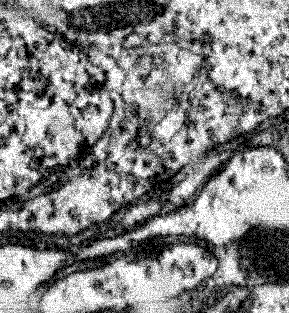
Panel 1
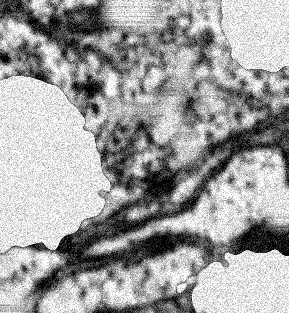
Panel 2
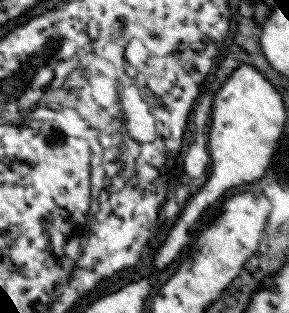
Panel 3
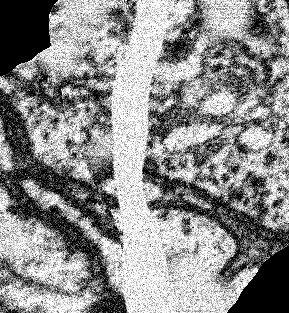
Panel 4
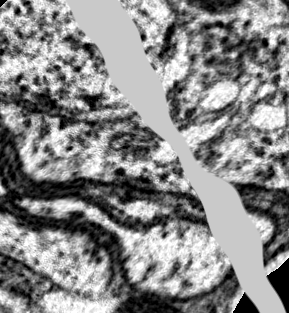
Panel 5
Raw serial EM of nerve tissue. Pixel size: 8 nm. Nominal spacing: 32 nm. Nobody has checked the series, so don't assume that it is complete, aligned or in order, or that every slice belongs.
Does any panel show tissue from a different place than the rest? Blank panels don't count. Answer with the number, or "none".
none

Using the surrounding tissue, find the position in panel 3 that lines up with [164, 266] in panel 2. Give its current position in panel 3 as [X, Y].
[227, 231]

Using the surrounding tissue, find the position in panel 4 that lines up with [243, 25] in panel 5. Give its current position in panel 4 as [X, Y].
[256, 46]

